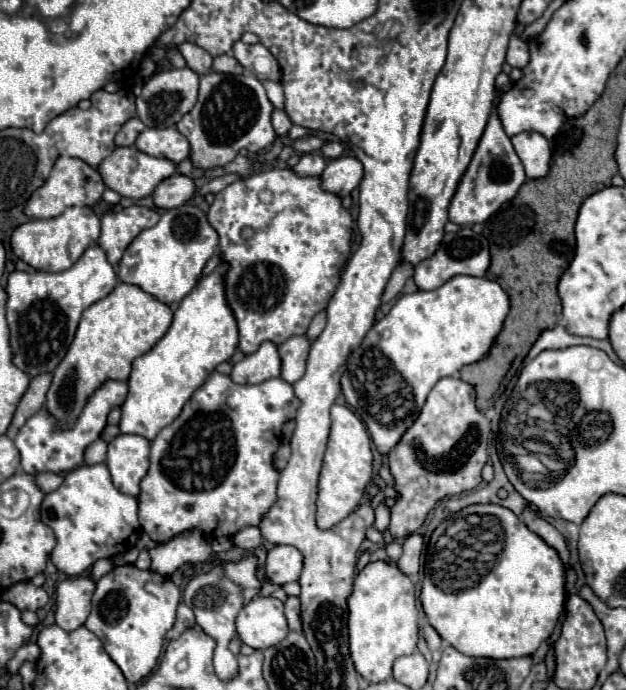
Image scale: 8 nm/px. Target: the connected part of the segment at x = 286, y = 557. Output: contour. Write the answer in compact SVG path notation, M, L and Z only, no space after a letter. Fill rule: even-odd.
M275 545L267 553L265 571L267 577L277 585L297 581L303 571L303 553L291 545Z

